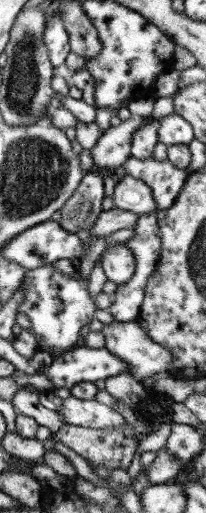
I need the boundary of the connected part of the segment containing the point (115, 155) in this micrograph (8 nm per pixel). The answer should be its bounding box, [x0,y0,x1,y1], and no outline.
[91,115,153,173]

